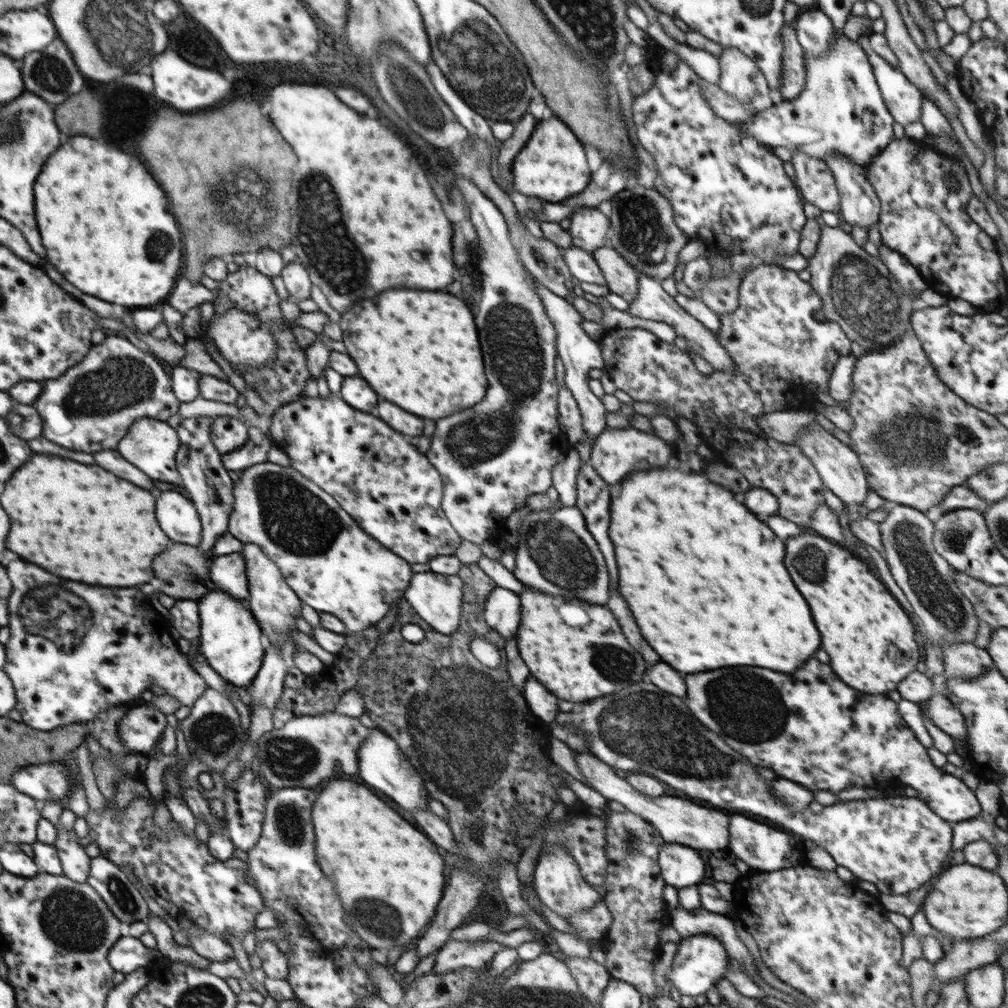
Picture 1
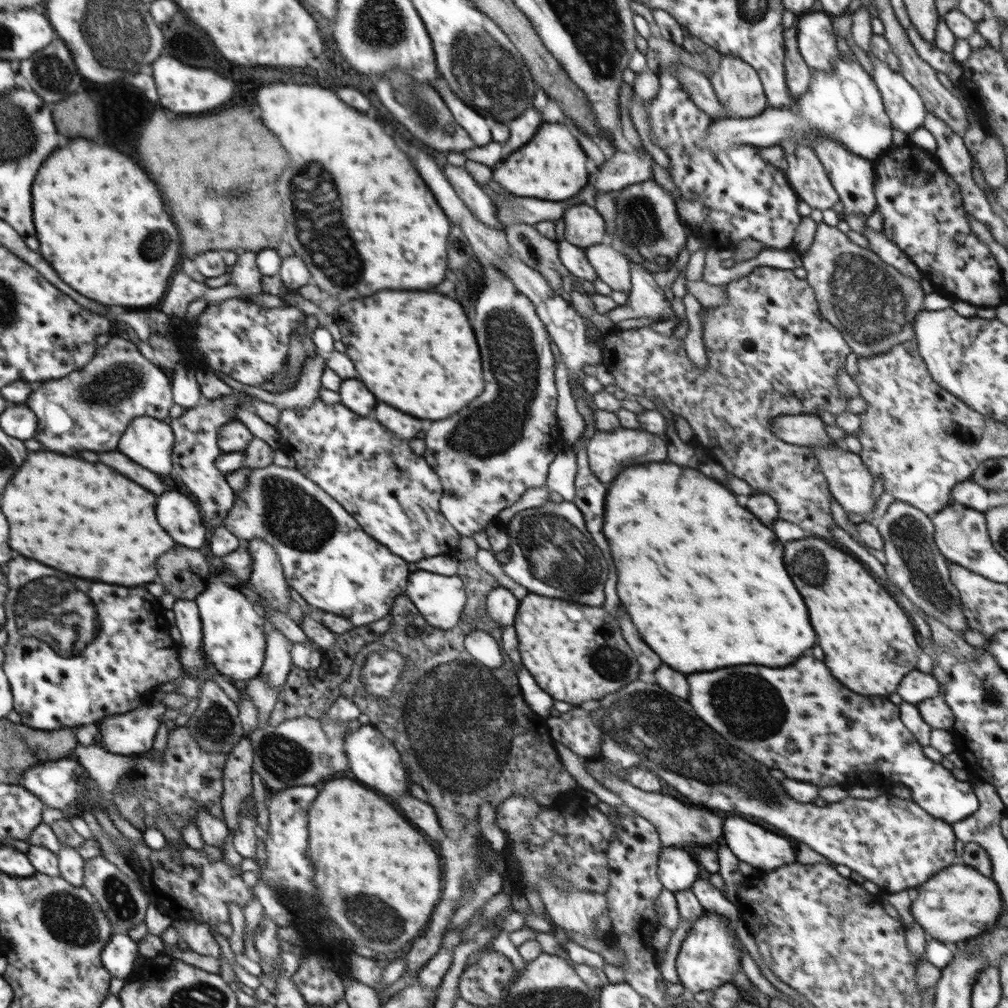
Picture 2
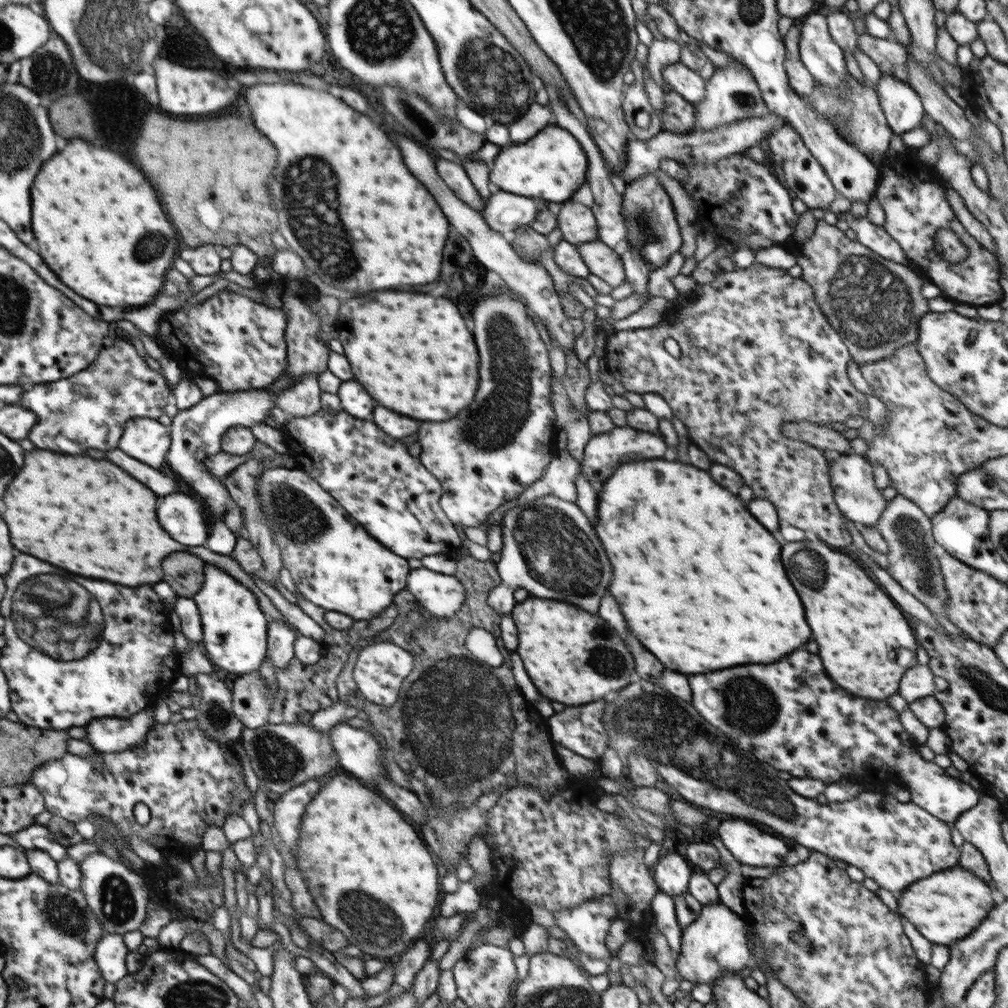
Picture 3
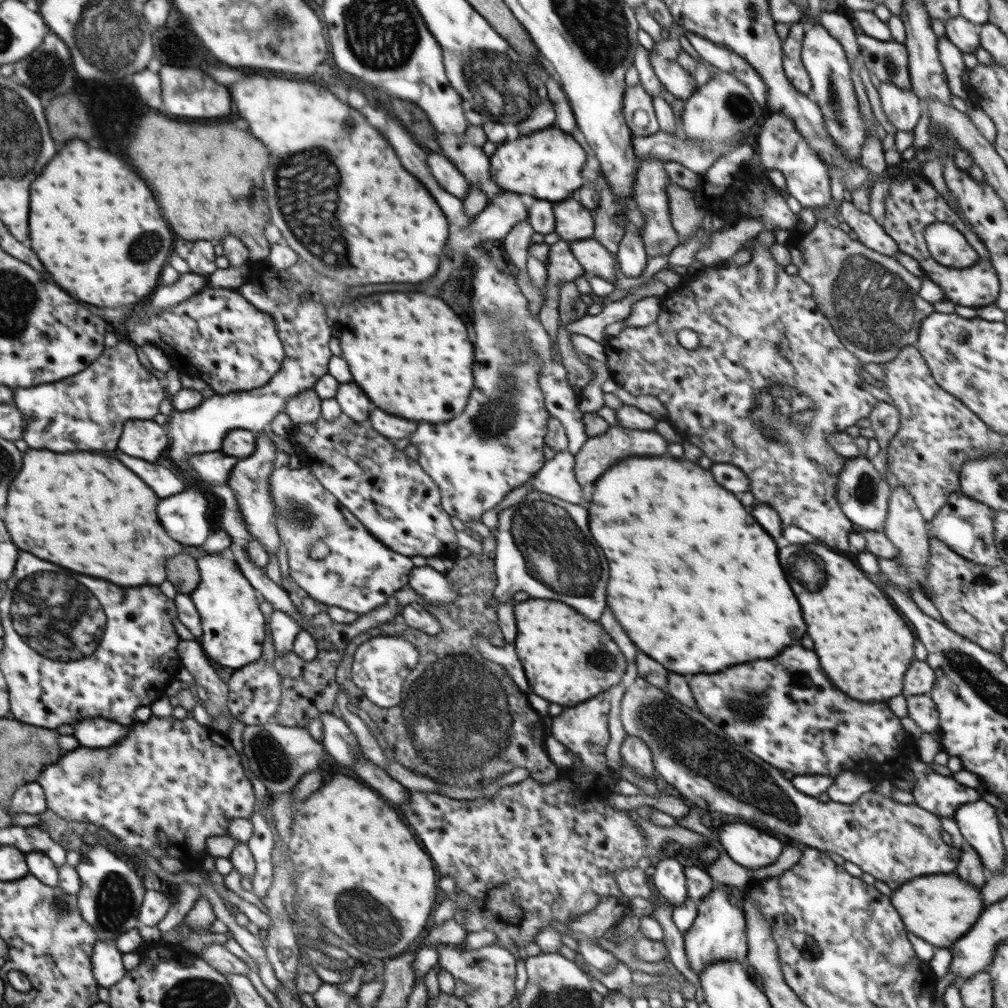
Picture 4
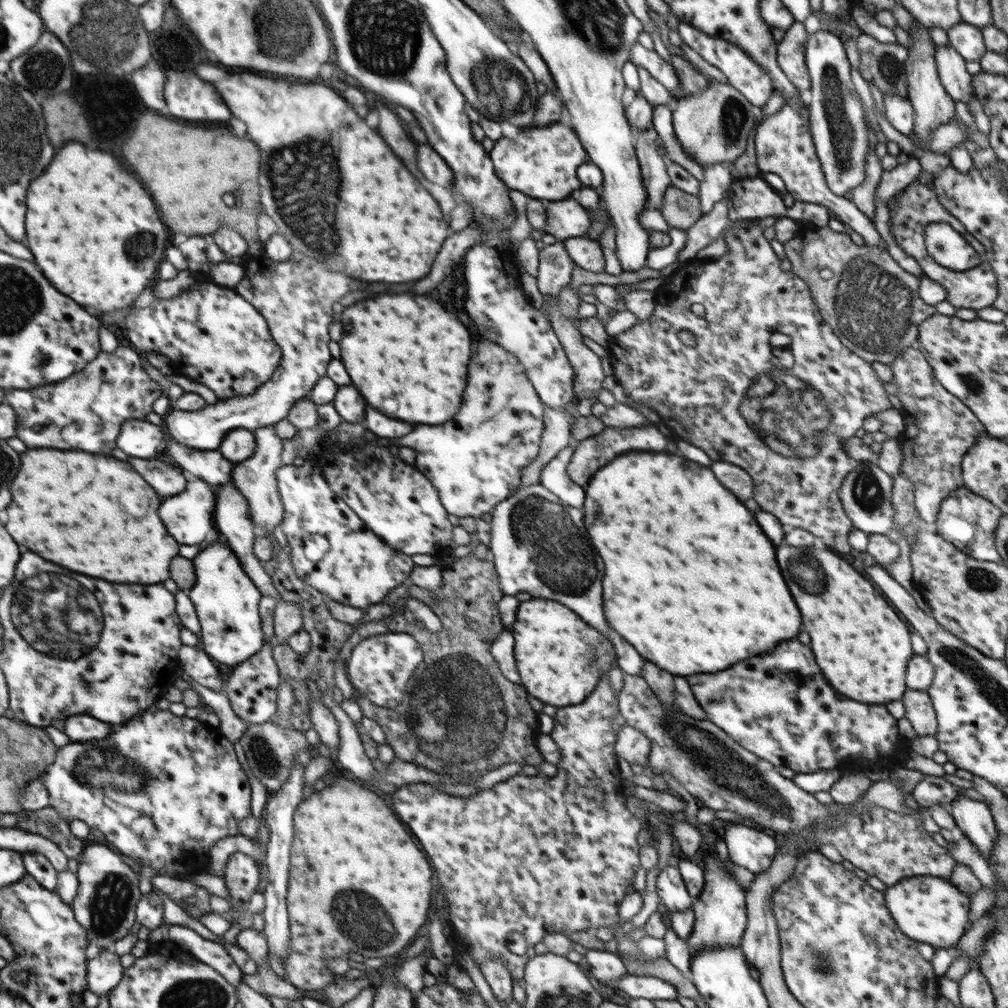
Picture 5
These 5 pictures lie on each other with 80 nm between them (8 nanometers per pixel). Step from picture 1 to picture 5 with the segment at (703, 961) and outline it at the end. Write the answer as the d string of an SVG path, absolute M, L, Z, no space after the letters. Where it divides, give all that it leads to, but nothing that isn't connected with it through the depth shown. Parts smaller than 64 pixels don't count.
M715 852L708 854L704 859L704 888L701 895L693 901L695 921L692 934L687 940L687 946L691 954L698 953L702 949L712 947L740 947L742 935L747 927L747 908L745 896L747 889L736 882L728 871L724 869L724 863Z

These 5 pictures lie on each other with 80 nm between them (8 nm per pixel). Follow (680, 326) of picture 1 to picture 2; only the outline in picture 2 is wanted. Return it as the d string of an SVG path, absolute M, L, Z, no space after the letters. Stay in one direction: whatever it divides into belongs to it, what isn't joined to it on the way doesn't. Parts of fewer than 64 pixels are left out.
M640 261L631 262L632 288L629 298L620 308L606 313L615 324L629 319L660 319L679 322L684 319L676 316L671 302L664 297L662 287L658 286L654 274L646 270Z

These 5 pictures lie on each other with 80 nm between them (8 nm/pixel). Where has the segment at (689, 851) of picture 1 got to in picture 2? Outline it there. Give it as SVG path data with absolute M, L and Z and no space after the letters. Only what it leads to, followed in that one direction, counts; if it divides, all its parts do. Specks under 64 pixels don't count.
M680 846L662 848L658 860L658 880L663 888L677 893L690 889L698 878L705 876L694 859L690 849Z

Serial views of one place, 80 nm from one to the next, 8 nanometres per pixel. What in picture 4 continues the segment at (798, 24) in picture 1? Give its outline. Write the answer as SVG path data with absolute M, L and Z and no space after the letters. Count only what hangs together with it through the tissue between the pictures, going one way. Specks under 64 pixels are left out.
M817 23L806 24L801 59L808 71L818 106L824 115L826 132L834 139L839 151L844 151L851 159L858 159L861 148L866 140L865 124L860 117L858 99L854 92L854 85L850 76L852 62L848 60L844 47L821 25Z

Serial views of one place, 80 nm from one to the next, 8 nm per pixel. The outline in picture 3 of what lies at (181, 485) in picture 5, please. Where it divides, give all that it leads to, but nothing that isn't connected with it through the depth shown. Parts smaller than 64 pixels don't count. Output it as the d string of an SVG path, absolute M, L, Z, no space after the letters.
M118 448L112 450L112 452L106 452L106 458L110 462L114 462L116 466L120 466L122 470L126 470L136 480L140 480L142 484L146 484L154 494L168 496L168 494L176 492L176 480L174 478L167 476L160 470L154 470L154 468L150 468L146 464L140 464L140 460L134 460L134 458L126 456Z

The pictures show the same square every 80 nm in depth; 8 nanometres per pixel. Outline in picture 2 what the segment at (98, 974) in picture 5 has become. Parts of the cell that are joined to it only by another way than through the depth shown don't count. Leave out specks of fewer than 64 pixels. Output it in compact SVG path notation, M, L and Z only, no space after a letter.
M114 935L102 951L102 964L114 978L128 979L133 972L134 961L142 954L138 944L128 936Z

